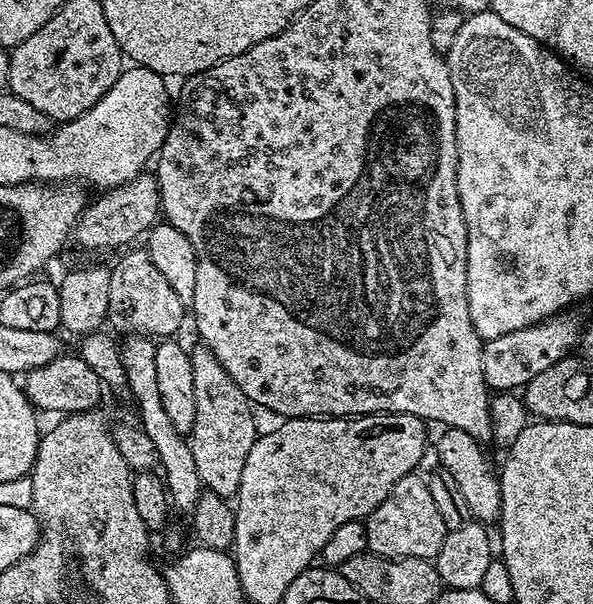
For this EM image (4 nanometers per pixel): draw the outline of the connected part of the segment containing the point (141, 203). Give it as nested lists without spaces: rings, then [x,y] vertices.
[[[141,174],[118,188],[101,191],[96,201],[89,203],[76,220],[74,240],[84,248],[120,248],[145,235],[161,219],[160,187],[155,175]]]

